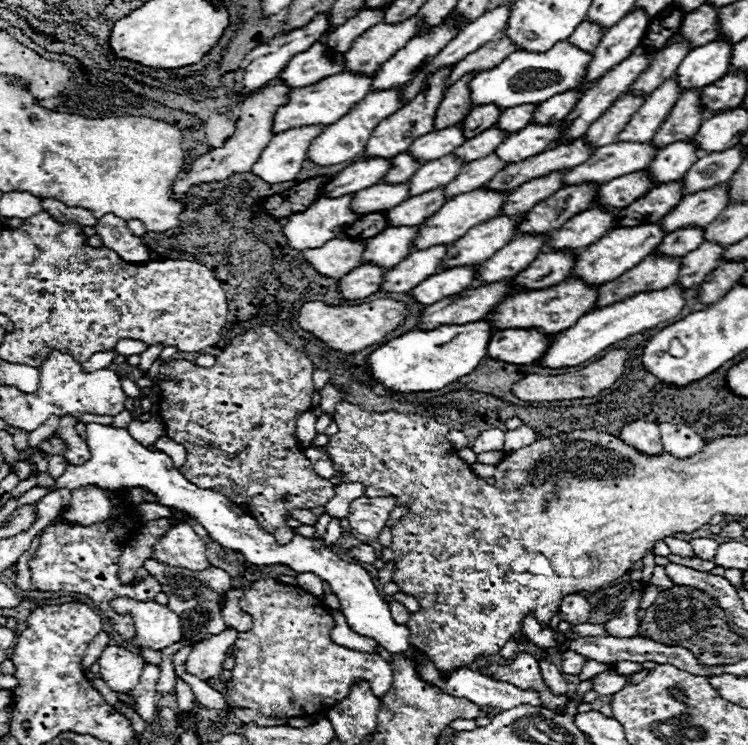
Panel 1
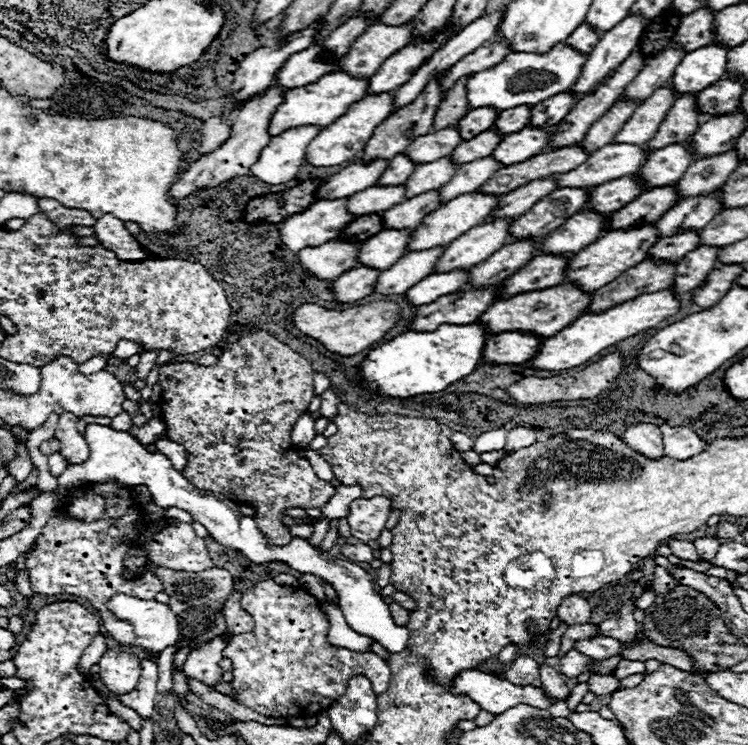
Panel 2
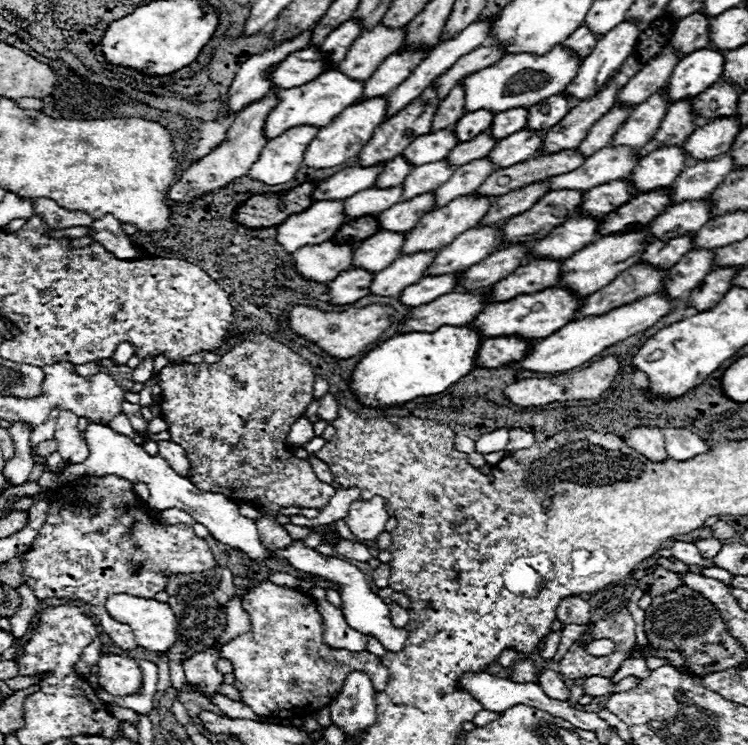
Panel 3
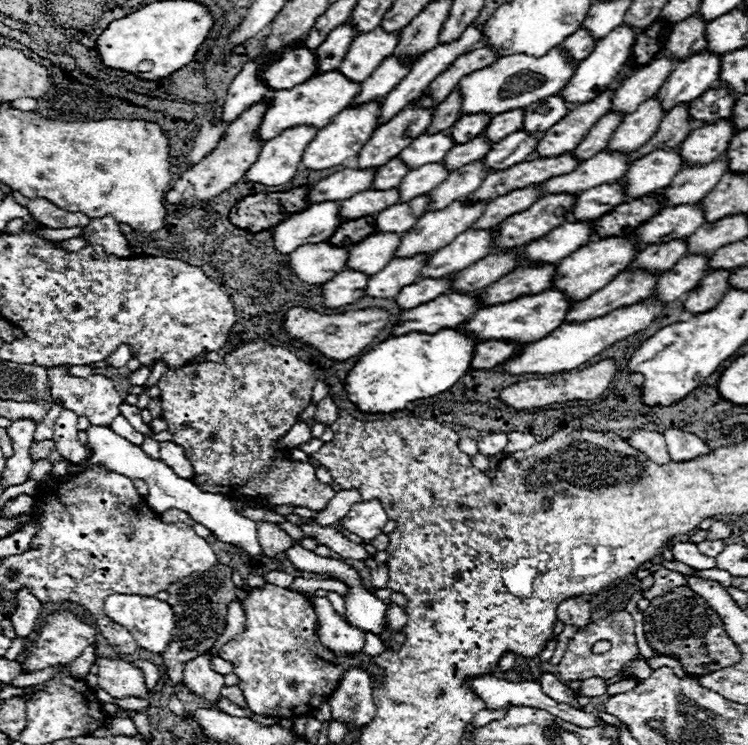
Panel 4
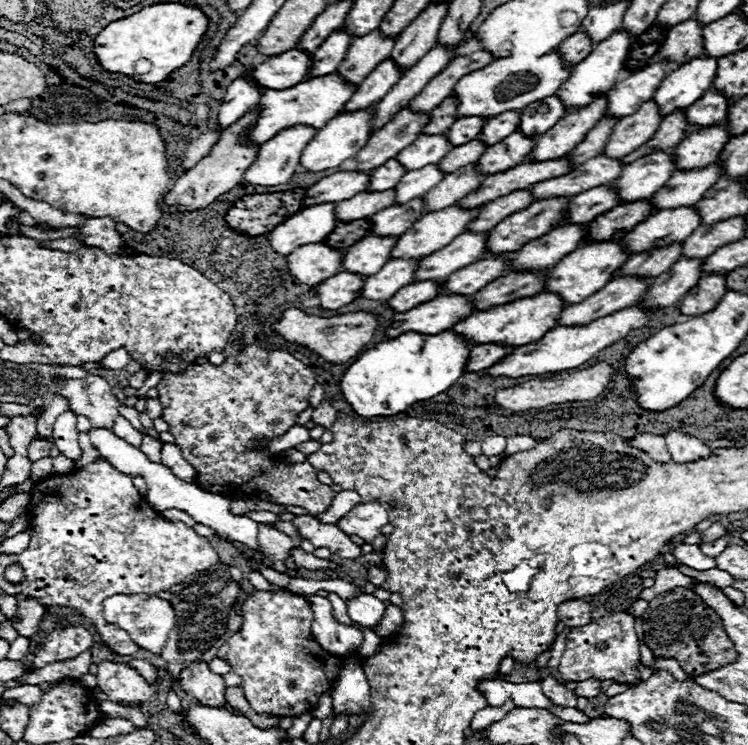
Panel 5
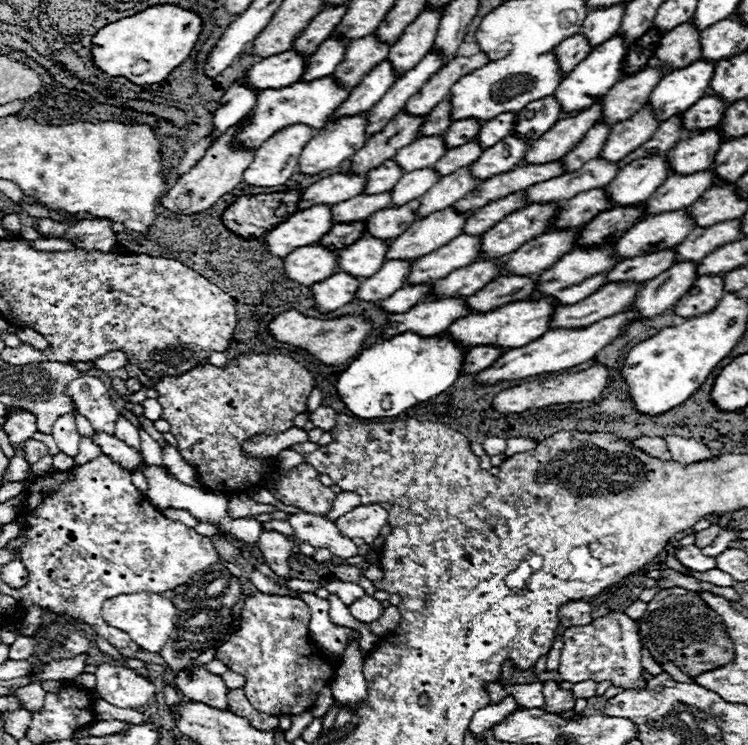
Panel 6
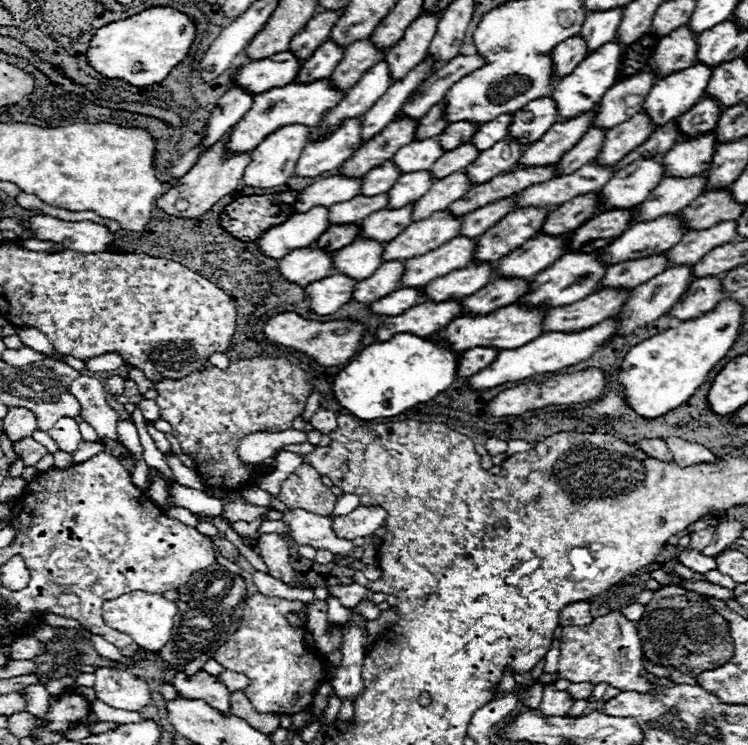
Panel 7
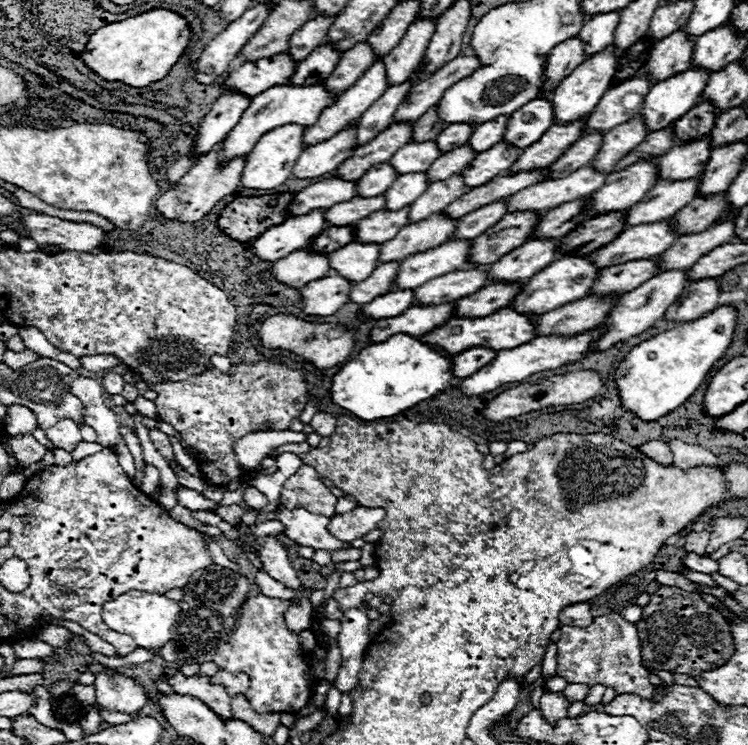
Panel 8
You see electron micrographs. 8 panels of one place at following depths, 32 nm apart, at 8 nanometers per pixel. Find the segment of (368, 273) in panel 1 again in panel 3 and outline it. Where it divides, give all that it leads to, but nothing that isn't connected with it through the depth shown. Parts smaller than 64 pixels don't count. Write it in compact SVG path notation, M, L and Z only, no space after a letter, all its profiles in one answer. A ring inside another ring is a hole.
M346 270L338 274L332 282L328 282L328 296L332 306L344 306L352 304L366 296L366 286L370 284L372 274L366 274L366 270Z

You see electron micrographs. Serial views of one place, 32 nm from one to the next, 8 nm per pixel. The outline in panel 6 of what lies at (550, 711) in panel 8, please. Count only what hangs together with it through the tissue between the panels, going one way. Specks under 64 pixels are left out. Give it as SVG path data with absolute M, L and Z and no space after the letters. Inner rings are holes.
M554 680L544 682L544 700L546 704L542 706L542 710L546 710L548 714L562 714L576 702L576 698L568 690L560 690Z

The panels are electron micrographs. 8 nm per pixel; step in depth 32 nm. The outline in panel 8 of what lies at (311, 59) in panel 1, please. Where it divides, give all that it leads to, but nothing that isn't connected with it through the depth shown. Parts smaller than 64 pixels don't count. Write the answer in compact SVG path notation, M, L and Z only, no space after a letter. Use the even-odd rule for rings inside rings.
M276 54L272 58L262 58L256 62L246 62L240 68L234 68L228 72L226 82L222 88L226 92L236 90L244 96L252 98L270 86L282 86L290 80L290 74L294 72L296 62L288 54Z

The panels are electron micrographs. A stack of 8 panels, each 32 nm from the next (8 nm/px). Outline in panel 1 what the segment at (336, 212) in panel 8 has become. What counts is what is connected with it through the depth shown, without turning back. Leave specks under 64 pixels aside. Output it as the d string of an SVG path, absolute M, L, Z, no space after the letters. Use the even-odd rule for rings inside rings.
M408 184L402 186L370 186L354 194L350 208L358 214L370 214L370 212L386 212L398 204L408 200Z

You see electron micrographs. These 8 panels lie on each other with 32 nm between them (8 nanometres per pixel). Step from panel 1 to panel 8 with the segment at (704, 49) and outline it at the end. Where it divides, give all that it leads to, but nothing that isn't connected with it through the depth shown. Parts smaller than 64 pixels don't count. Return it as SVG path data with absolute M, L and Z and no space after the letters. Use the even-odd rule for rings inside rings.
M686 70L664 82L658 82L646 94L642 116L650 132L662 130L676 122L682 114L698 104L706 86L708 74L704 70Z

